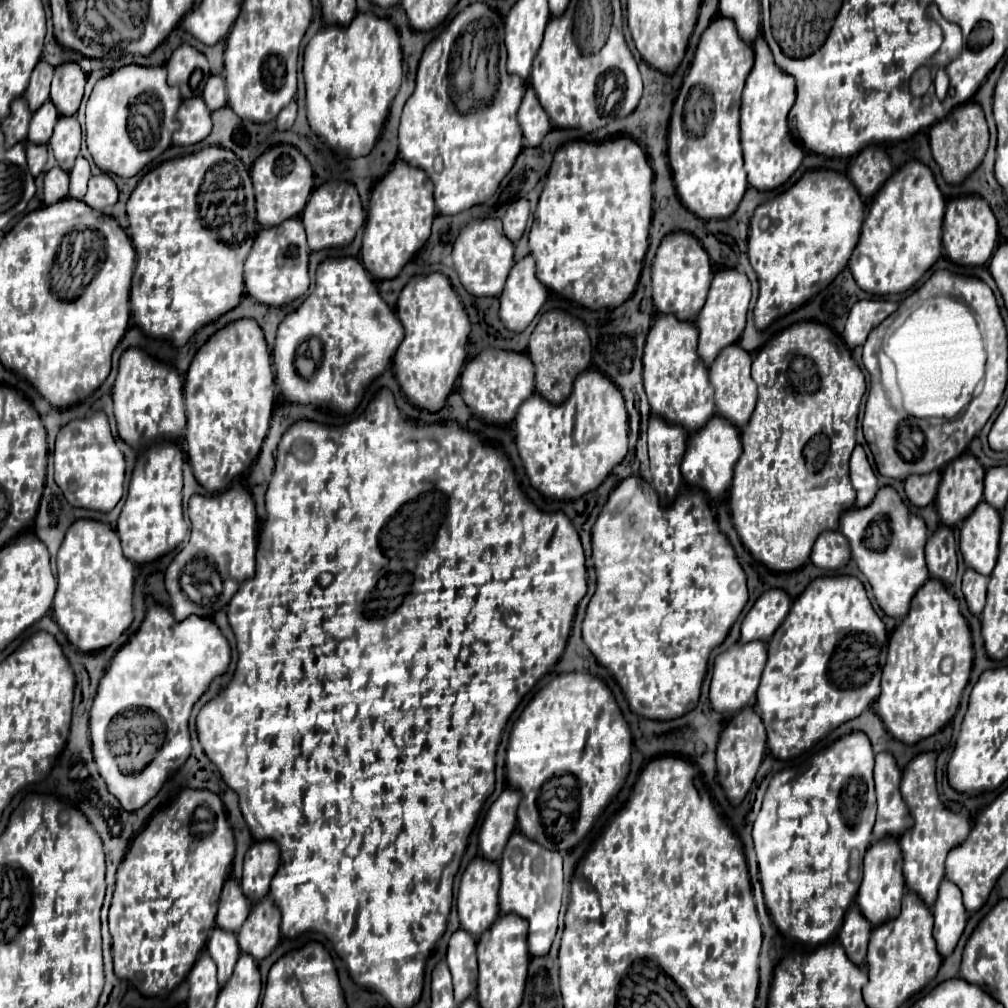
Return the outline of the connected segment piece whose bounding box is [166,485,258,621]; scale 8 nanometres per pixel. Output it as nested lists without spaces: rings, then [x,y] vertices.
[[[236,485],[228,493],[220,493],[214,497],[194,495],[188,503],[188,511],[190,511],[190,521],[192,521],[190,541],[174,557],[174,561],[166,569],[166,591],[170,595],[172,613],[178,621],[184,621],[190,615],[198,615],[198,617],[212,617],[214,615],[212,609],[202,609],[202,605],[192,603],[182,593],[180,577],[182,577],[182,569],[188,563],[192,563],[194,559],[206,559],[208,563],[214,563],[214,567],[218,569],[218,575],[222,579],[222,585],[224,585],[224,599],[222,599],[224,603],[222,605],[228,605],[228,601],[238,591],[238,587],[246,579],[254,577],[254,567],[256,567],[256,559],[254,559],[256,557],[256,543],[258,543],[256,511],[254,511],[254,501],[252,501],[250,493],[242,485]]]

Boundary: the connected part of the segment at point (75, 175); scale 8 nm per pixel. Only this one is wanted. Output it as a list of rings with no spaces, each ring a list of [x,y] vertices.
[[[80,155],[78,159],[76,159],[76,165],[72,167],[72,171],[70,171],[70,193],[68,193],[68,197],[70,199],[84,199],[84,195],[86,195],[86,185],[88,185],[88,179],[92,177],[92,173],[90,173],[90,165],[88,165],[88,161]]]

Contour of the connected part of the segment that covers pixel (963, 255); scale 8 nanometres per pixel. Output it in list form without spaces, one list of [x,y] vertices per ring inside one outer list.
[[[976,195],[950,201],[946,207],[946,217],[944,217],[942,245],[950,261],[956,265],[972,265],[972,267],[984,265],[992,257],[998,245],[998,225],[988,203]]]

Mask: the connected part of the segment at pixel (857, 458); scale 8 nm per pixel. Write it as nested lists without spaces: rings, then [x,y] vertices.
[[[856,445],[854,453],[852,453],[852,459],[850,459],[850,479],[852,479],[852,485],[858,493],[856,497],[856,507],[868,507],[876,495],[876,491],[880,489],[878,485],[878,479],[866,459],[866,453],[860,445]]]

